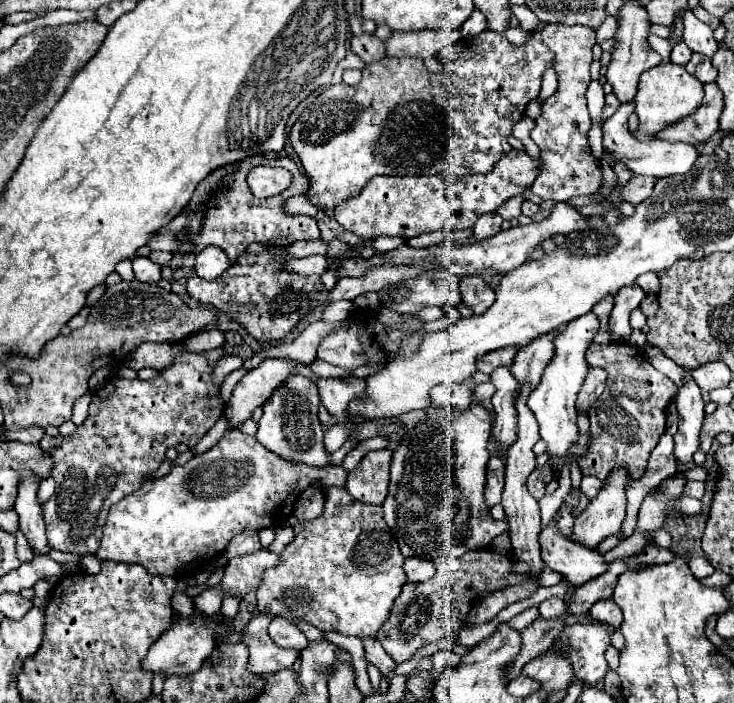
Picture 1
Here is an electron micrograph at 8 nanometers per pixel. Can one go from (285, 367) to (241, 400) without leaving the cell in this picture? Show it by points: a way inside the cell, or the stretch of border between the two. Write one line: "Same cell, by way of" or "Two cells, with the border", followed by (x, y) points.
Same cell, by way of (257, 387)

